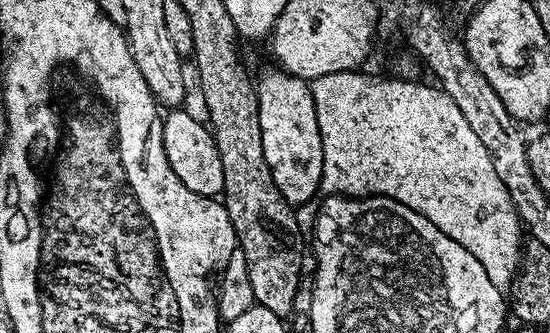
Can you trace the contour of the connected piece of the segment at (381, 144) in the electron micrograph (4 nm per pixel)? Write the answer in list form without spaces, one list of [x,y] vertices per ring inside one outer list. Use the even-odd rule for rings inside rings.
[[[343,70],[310,82],[321,136],[321,178],[325,193],[350,198],[379,196],[406,204],[406,208],[426,216],[434,228],[473,254],[495,286],[511,287],[520,265],[522,223],[510,200],[510,192],[506,192],[502,180],[498,180],[498,172],[494,172],[490,152],[474,136],[470,124],[466,124],[466,116],[458,112],[458,104],[444,90],[419,86],[416,80],[394,82],[360,73],[364,72]]]

